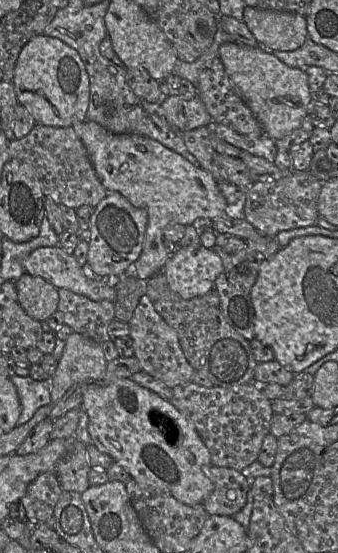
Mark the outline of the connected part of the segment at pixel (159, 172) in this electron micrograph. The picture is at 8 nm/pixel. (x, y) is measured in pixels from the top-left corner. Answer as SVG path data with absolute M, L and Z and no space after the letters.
M87 119L75 122L72 128L84 144L105 189L108 192L120 193L134 207L147 211L142 252L133 266L126 271L128 274L133 274L140 280L147 280L163 269L171 255L162 243L167 224L189 226L197 219L228 218L228 203L213 176L158 141L138 134L114 134Z

